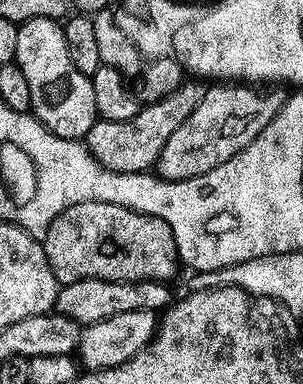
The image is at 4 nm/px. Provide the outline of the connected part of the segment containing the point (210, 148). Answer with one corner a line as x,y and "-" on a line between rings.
242,81
207,86
200,105
164,145
156,164
157,174
163,179
200,177
243,151
276,117
284,102
280,92
257,91
254,87

